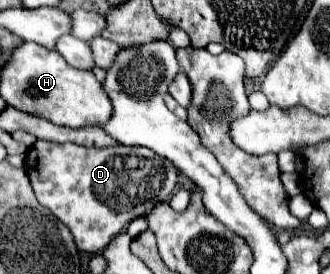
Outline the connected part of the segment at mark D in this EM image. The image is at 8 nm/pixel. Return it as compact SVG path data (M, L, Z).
M38 140L26 154L24 168L30 176L34 194L42 206L46 206L60 222L64 222L74 240L78 250L98 254L102 252L108 242L126 230L134 218L148 214L156 204L166 202L172 196L178 174L168 160L152 160L152 156L138 156L136 148L130 146L116 146L116 148L84 148L78 144L52 144Z

